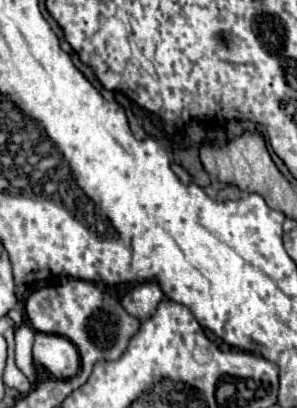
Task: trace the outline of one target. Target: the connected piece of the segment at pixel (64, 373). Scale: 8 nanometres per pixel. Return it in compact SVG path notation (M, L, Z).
M36 333L32 357L36 367L54 379L70 379L80 369L78 351L70 341L58 335L46 337L44 333Z

